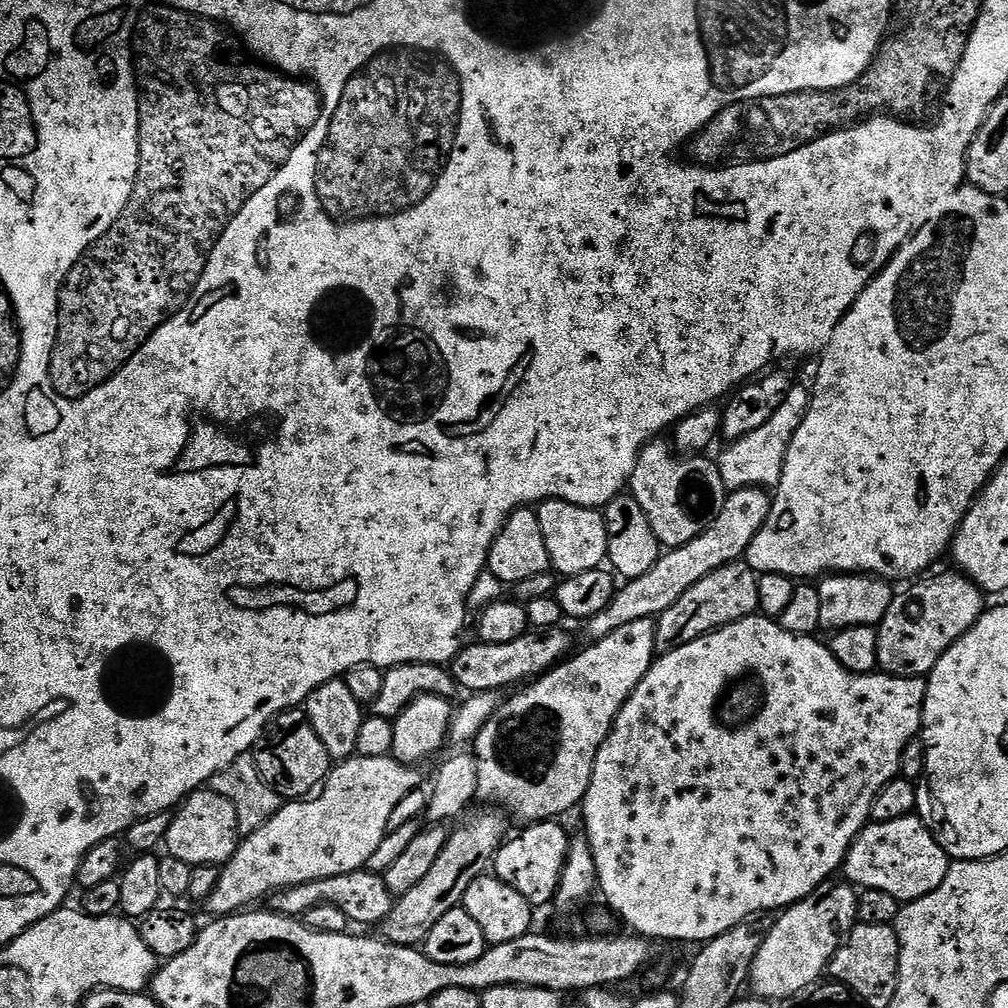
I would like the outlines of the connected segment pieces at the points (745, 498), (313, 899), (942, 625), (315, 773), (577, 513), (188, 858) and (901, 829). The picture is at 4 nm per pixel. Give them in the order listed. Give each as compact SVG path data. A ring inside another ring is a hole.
M737 488L729 491L724 497L722 510L714 518L714 522L698 538L694 538L683 548L667 549L658 562L642 578L627 581L617 591L616 596L602 610L602 614L594 614L594 618L586 621L586 628L593 641L614 634L614 630L622 630L622 626L630 626L630 622L659 618L690 586L702 582L714 570L725 568L728 564L737 563L747 553L750 542L762 530L766 518L772 509L772 496L763 488Z
M367 870L342 874L334 878L311 880L302 886L285 888L284 891L275 893L271 900L271 907L275 911L282 916L291 916L293 918L303 917L305 912L319 904L333 904L350 917L353 925L356 926L359 926L359 924L383 925L384 919L390 914L394 903L392 891L386 886L383 875Z
M951 571L917 579L909 583L912 585L905 592L897 591L893 595L890 610L886 610L886 618L882 618L878 626L878 668L881 673L927 677L942 654L978 622L986 610L985 593L963 572Z
M300 710L281 714L264 729L264 734L254 749L256 765L262 778L285 801L308 798L323 785L333 767L332 755L322 746L322 738L314 734L314 726Z
M546 500L536 508L536 513L542 526L542 538L546 538L546 550L550 550L553 573L564 578L586 574L586 570L599 568L607 561L608 539L603 511L565 500Z
M197 790L175 809L170 830L164 836L167 855L197 865L223 866L234 855L241 842L238 814L222 794Z
M913 814L906 818L894 818L894 822L869 823L865 826L848 847L848 857L842 865L843 879L860 890L885 891L899 902L917 900L930 894L930 890L938 890L948 873L950 857L936 840L931 827L925 821L923 824L918 817Z

